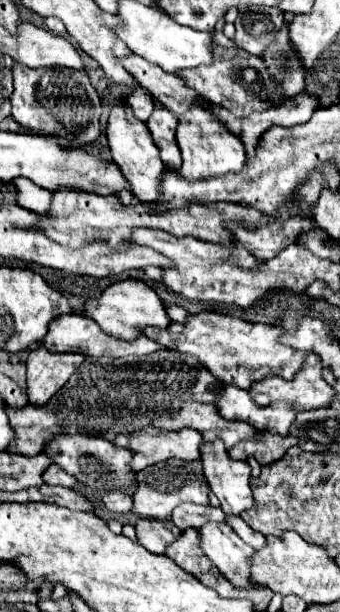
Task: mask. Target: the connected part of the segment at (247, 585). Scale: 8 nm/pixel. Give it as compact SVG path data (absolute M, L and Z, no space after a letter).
M207 523L199 529L203 551L221 575L239 589L263 589L249 581L253 549L227 525Z

